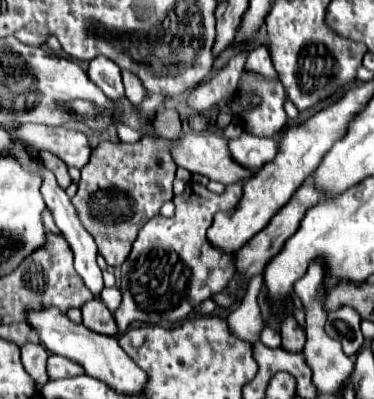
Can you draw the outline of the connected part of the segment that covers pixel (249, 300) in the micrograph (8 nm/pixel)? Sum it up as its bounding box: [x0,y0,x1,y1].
[226,273,264,343]

